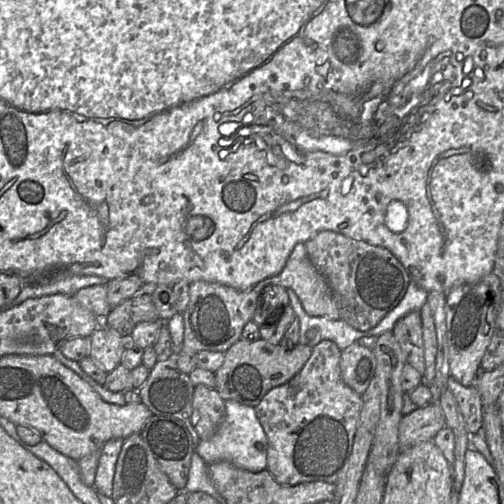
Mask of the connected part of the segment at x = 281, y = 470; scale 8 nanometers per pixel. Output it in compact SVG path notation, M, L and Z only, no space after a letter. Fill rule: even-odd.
M323 340L312 348L303 368L287 383L271 389L254 407L267 436L267 470L283 486L305 482L336 483L348 460L362 408L362 397L347 386L340 373L341 350L331 340Z

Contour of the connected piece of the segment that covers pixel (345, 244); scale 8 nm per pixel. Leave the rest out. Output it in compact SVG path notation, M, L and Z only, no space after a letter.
M329 230L317 233L305 245L311 263L330 287L340 319L353 328L374 328L404 297L410 275L388 249Z

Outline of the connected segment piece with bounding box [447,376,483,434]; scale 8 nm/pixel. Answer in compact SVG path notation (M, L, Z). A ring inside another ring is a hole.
M451 376L447 381L447 389L462 413L468 432L478 432L483 425L483 404L477 389L473 385L463 386Z

